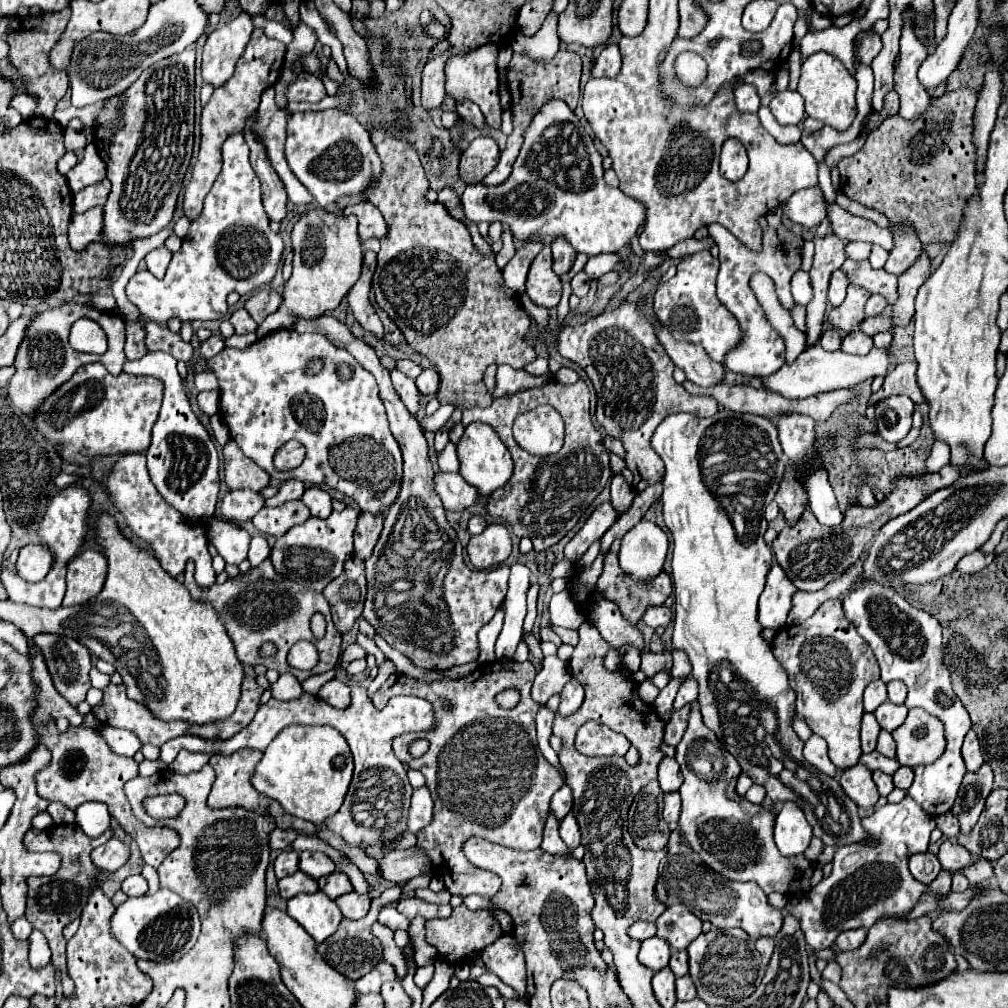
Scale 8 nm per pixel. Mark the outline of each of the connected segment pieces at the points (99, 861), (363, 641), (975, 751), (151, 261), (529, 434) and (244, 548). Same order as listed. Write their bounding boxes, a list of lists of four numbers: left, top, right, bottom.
[[92,839,130,873],[357,632,386,667],[962,729,984,771],[144,245,172,279],[514,405,564,455],[206,519,250,565]]

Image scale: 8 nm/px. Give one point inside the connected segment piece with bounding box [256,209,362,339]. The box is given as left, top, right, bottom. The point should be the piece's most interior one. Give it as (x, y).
(327, 253)

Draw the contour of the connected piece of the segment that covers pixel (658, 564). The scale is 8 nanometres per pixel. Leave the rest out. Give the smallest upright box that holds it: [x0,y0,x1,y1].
[620,519,668,579]

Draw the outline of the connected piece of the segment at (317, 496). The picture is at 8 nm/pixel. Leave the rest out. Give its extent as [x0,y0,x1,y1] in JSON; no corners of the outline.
[302,487,332,519]

